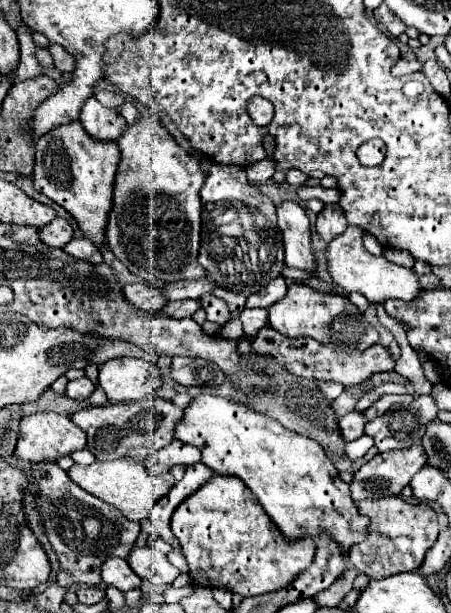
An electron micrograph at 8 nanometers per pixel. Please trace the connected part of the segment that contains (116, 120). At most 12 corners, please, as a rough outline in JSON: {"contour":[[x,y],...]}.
{"contour":[[95,97],[83,103],[81,123],[89,135],[115,141],[125,129],[119,111]]}

